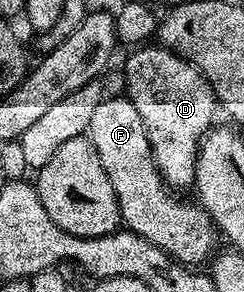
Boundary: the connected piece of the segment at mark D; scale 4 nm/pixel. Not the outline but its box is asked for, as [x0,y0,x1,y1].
[124,45,216,189]

